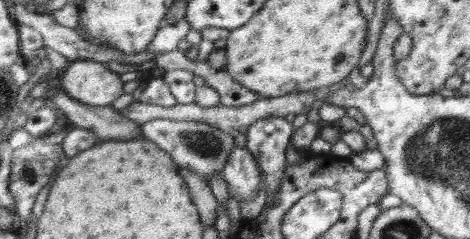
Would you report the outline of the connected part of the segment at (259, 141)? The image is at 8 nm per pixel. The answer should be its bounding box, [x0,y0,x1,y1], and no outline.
[247,116,291,205]

